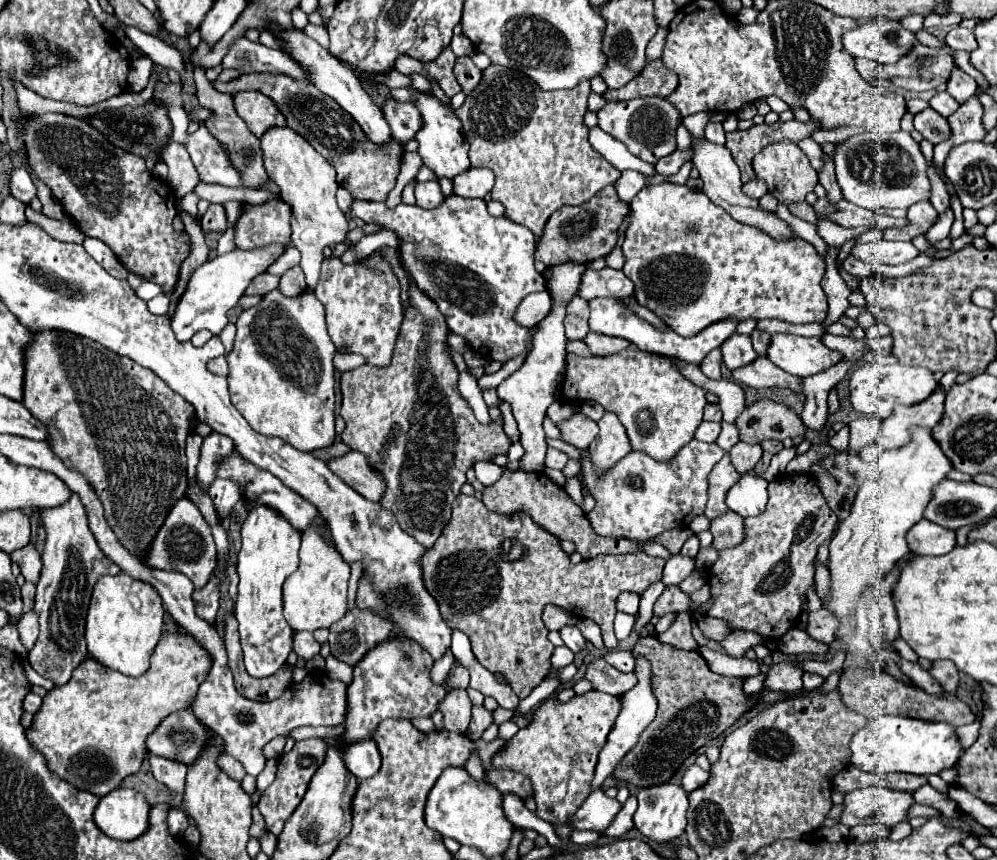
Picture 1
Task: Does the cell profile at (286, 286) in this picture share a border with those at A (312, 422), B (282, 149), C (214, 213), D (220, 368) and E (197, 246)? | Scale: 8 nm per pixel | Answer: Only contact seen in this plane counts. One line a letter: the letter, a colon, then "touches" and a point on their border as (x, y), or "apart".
A: touches (289, 296)
B: touches (303, 274)
C: apart
D: apart
E: apart

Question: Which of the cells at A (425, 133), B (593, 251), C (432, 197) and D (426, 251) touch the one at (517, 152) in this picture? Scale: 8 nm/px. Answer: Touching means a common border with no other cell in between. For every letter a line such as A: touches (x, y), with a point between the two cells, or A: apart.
A: touches (464, 137)
B: touches (570, 205)
C: apart
D: touches (521, 225)

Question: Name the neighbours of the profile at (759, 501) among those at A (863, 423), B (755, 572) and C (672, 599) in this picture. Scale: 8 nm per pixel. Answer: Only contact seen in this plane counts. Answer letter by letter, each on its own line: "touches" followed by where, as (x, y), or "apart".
A: apart
B: touches (764, 506)
C: apart

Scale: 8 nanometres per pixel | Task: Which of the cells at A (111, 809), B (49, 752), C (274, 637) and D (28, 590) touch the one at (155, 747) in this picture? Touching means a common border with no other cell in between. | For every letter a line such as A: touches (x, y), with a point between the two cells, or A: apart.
A: apart
B: touches (158, 726)
C: apart
D: apart

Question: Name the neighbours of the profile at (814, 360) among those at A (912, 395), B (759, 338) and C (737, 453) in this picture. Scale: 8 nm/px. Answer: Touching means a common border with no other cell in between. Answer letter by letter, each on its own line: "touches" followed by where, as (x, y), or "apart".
A: apart
B: touches (768, 345)
C: apart

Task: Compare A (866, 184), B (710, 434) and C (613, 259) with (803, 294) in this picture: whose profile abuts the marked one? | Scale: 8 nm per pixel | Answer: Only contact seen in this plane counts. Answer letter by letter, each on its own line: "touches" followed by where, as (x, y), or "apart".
A: apart
B: apart
C: touches (624, 257)

